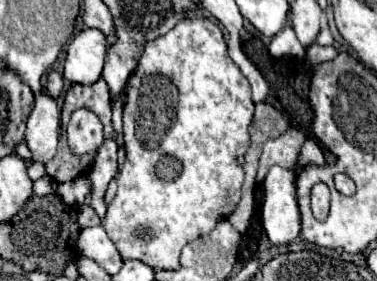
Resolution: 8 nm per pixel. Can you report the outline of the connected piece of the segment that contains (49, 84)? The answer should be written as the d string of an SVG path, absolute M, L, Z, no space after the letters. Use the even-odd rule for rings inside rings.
M50 71L48 73L48 79L46 79L46 93L52 97L52 99L58 99L60 93L64 89L64 79L58 71Z

